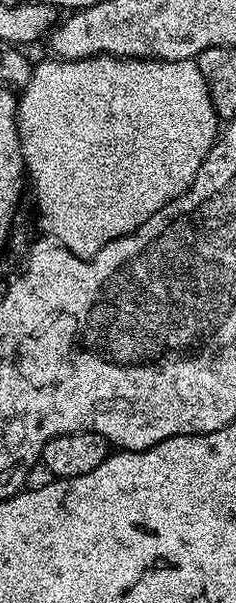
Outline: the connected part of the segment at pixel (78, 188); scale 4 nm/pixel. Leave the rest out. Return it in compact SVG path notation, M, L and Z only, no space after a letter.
M106 55L91 56L81 60L47 59L33 67L30 82L18 96L16 125L24 159L24 170L30 181L30 192L36 195L34 212L37 217L40 215L43 231L53 236L62 246L66 246L66 250L70 250L74 255L91 258L98 254L98 250L102 250L102 246L136 232L138 226L142 226L142 222L158 214L162 206L174 202L174 198L181 196L196 181L198 166L202 166L206 154L216 142L218 117L206 82L202 78L202 70L195 60L150 60Z

